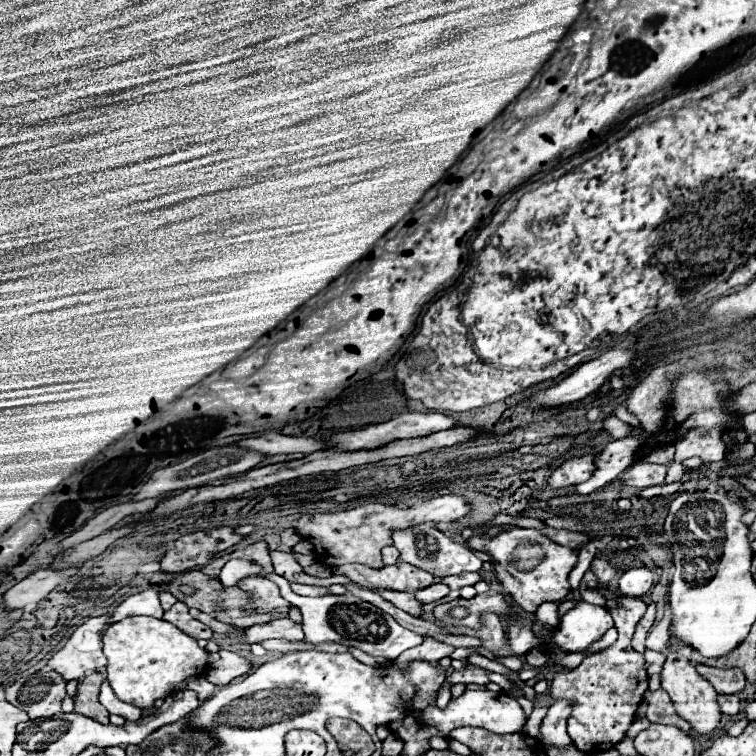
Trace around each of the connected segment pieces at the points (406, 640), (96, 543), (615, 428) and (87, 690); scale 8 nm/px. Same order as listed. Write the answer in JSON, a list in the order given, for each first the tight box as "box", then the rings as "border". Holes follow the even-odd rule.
[{"box":[279,579,423,659],"border":[[[279,579],[279,589],[281,595],[289,601],[295,603],[301,609],[303,615],[303,631],[305,631],[305,641],[311,645],[323,645],[323,643],[343,643],[347,647],[357,647],[373,657],[385,657],[385,659],[395,659],[399,657],[405,649],[421,645],[423,637],[413,631],[375,631],[375,607],[369,605],[369,601],[363,601],[355,597],[353,593],[341,593],[341,595],[325,595],[325,597],[303,597],[295,595],[285,579]],[[353,607],[365,607],[361,615],[355,615],[353,619]]]},{"box":[49,525,135,571],"border":[[[127,525],[127,527],[121,527],[121,529],[117,527],[117,529],[111,529],[111,531],[107,531],[107,533],[99,535],[99,537],[95,537],[95,539],[89,539],[89,541],[85,541],[85,543],[79,543],[79,545],[75,545],[75,547],[71,547],[71,549],[65,549],[63,553],[59,553],[59,555],[53,559],[53,563],[49,565],[49,569],[61,571],[61,569],[69,569],[69,567],[79,567],[79,565],[83,565],[85,561],[89,561],[89,559],[101,555],[115,539],[119,539],[119,537],[123,537],[123,535],[127,535],[127,533],[131,533],[133,529],[135,529],[133,525]]]},{"box":[603,416,630,438],"border":[[[607,416],[603,420],[606,431],[613,438],[620,438],[628,434],[630,426],[622,422],[617,416]]]},{"box":[75,671,110,724],"border":[[[91,671],[83,677],[75,695],[75,713],[85,715],[101,724],[110,722],[110,713],[99,703],[99,687],[103,683],[103,673]]]}]

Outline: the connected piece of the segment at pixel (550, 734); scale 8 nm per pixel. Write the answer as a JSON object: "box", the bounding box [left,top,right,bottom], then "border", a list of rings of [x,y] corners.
{"box":[539,701,571,745],"border":[[[555,701],[545,719],[541,721],[539,725],[539,739],[543,745],[559,745],[559,743],[565,743],[569,745],[571,743],[571,737],[567,735],[567,729],[565,729],[565,723],[567,723],[567,717],[569,717],[569,711],[571,705],[567,701]]]}

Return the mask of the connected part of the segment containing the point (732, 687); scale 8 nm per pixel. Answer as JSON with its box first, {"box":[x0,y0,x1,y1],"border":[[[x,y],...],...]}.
{"box":[695,663,745,693],"border":[[[697,663],[695,665],[699,669],[699,673],[703,673],[713,685],[717,693],[739,693],[745,687],[745,675],[741,669],[719,669],[719,667],[711,667],[707,663]]]}

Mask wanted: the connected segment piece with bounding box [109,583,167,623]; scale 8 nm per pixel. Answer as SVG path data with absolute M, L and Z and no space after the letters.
M167 583L161 585L145 585L145 589L141 593L135 593L131 597L127 597L121 605L117 605L113 609L111 615L111 623L119 621L121 617L133 617L133 615L147 615L147 617L163 617L163 607L159 603L159 593L167 589Z

